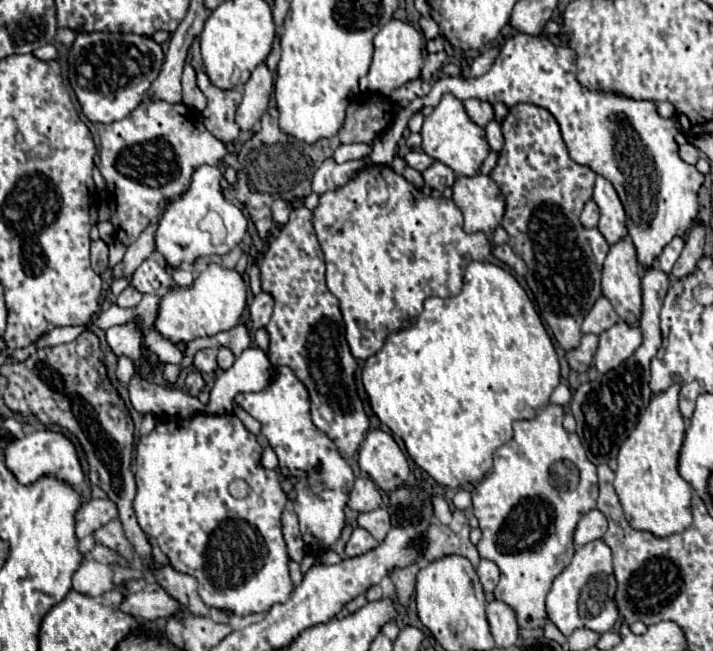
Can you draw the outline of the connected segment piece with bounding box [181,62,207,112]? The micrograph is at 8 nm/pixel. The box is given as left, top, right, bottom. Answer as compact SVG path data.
M189 62L184 66L181 82L183 104L185 104L187 108L193 108L193 110L201 112L201 110L205 108L207 100L205 100L203 92L201 92L197 85L196 72Z

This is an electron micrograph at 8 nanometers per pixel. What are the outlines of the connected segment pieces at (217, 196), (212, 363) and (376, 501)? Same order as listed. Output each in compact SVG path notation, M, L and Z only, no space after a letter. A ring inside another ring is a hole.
M199 166L195 168L193 176L191 176L191 184L189 188L175 200L169 200L159 216L159 228L155 232L155 250L163 256L163 262L169 268L179 268L181 262L187 264L195 264L199 256L225 256L229 250L233 250L237 246L237 242L243 240L245 232L247 232L247 218L243 216L243 212L233 206L231 202L227 202L223 188L221 188L221 179L223 178L217 166ZM215 210L219 212L223 218L227 218L227 242L223 242L221 246L211 246L209 242L209 234L201 232L197 228L197 222L209 212Z
M205 348L195 354L195 368L201 372L215 372L217 370L217 350L215 348Z
M359 476L355 478L355 484L349 492L347 506L355 512L369 512L381 506L381 494L379 488L369 480L369 476Z

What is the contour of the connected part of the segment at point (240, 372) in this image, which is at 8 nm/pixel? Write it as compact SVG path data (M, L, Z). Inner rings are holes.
M247 348L235 364L223 372L211 390L207 412L231 412L233 400L241 392L261 392L273 378L273 366L261 348Z

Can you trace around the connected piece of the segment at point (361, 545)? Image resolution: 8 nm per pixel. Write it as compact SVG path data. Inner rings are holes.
M355 528L347 546L345 546L345 554L349 558L353 558L353 556L361 556L361 554L365 554L377 546L379 546L379 542L365 528Z

